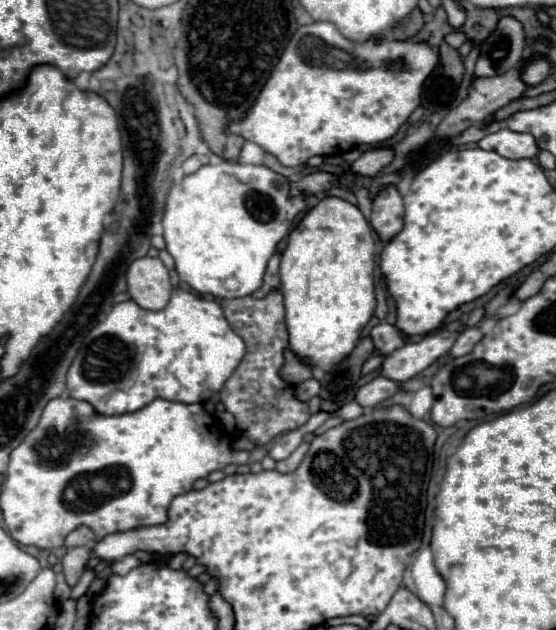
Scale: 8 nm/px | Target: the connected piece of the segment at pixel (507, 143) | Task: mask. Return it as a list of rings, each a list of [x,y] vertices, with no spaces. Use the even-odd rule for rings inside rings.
[[[501,128],[499,132],[487,134],[481,142],[479,148],[483,150],[493,150],[497,154],[501,154],[503,158],[511,158],[511,160],[519,160],[519,158],[533,158],[539,154],[539,148],[535,144],[535,138],[531,138],[531,134],[519,134],[519,132],[511,132],[507,128]]]

